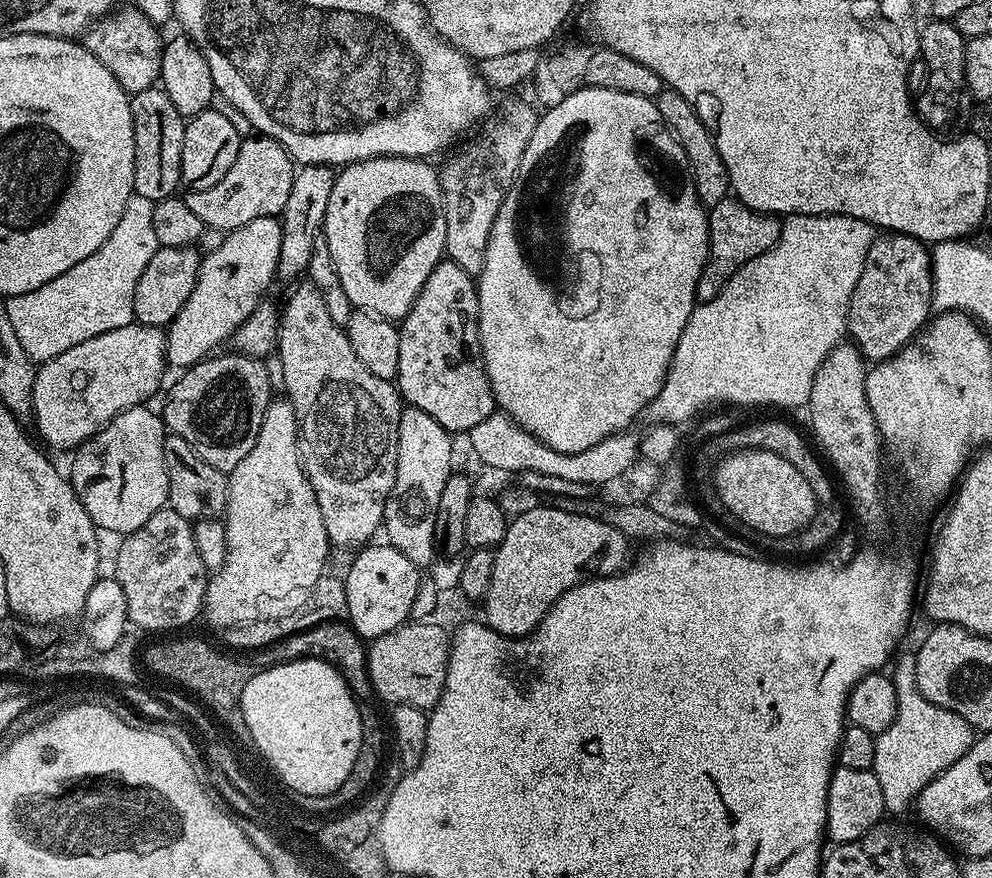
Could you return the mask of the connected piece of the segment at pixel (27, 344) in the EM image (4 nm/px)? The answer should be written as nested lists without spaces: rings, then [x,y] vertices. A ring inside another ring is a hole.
[[[133,194],[124,201],[124,209],[116,218],[114,230],[110,230],[106,239],[93,248],[90,255],[84,256],[82,262],[60,272],[58,278],[50,278],[42,286],[28,289],[26,294],[9,296],[3,301],[10,326],[14,326],[18,342],[22,342],[22,350],[34,362],[53,360],[58,358],[58,354],[66,354],[66,350],[86,342],[86,338],[98,338],[98,334],[106,334],[110,330],[118,330],[118,326],[133,323],[134,290],[138,286],[138,278],[142,278],[142,270],[146,270],[150,258],[154,258],[160,247],[158,234],[154,234],[153,200]]]

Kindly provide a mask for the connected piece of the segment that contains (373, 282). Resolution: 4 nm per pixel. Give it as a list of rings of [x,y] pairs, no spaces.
[[[375,156],[369,160],[358,160],[339,169],[334,190],[330,190],[330,206],[326,206],[322,239],[328,244],[330,258],[334,258],[334,266],[338,270],[338,278],[342,282],[342,290],[346,290],[346,298],[350,298],[353,309],[370,312],[384,320],[399,322],[414,306],[426,278],[430,278],[430,270],[438,266],[440,260],[446,256],[446,218],[444,217],[444,203],[440,193],[440,173],[435,167],[431,168],[427,159],[414,160],[405,156]]]

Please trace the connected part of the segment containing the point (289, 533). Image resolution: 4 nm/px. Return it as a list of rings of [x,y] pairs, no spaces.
[[[276,398],[269,404],[266,414],[262,418],[262,430],[258,434],[258,442],[254,442],[254,450],[250,450],[250,454],[246,454],[246,458],[242,458],[242,462],[238,462],[238,466],[234,466],[234,470],[227,473],[228,478],[228,507],[223,513],[222,519],[224,529],[226,530],[226,562],[222,562],[222,566],[217,572],[211,573],[208,578],[208,589],[204,595],[203,615],[208,615],[208,620],[217,630],[233,628],[239,624],[249,624],[255,620],[261,619],[264,604],[268,604],[271,600],[284,600],[291,592],[303,593],[305,590],[311,590],[325,575],[328,564],[328,551],[330,545],[328,535],[326,534],[326,522],[322,518],[322,510],[318,506],[318,498],[314,494],[314,490],[310,486],[308,476],[304,473],[304,465],[300,459],[300,441],[296,431],[296,415],[291,404],[287,399]]]

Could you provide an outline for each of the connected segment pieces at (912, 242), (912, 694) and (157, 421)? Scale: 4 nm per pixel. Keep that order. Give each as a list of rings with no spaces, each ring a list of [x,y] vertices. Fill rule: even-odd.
[[[881,231],[866,254],[862,278],[858,278],[850,298],[847,335],[851,343],[860,349],[865,361],[887,360],[923,329],[933,312],[929,245],[901,232]]]
[[[901,651],[895,657],[896,669],[890,672],[892,685],[898,698],[896,707],[896,717],[890,726],[886,726],[884,732],[876,736],[876,745],[874,746],[874,762],[870,771],[878,778],[878,786],[882,786],[882,798],[884,799],[885,809],[889,813],[909,811],[910,805],[915,801],[916,795],[926,787],[934,777],[945,772],[966,750],[970,750],[974,739],[974,730],[964,721],[956,712],[946,710],[934,702],[930,702],[926,697],[916,689],[916,653]]]
[[[148,406],[131,408],[120,412],[103,428],[79,448],[75,449],[72,460],[70,479],[72,488],[78,494],[82,506],[86,506],[86,514],[90,514],[97,529],[117,532],[117,537],[129,536],[138,530],[158,510],[168,502],[168,471],[164,457],[164,438],[166,429],[161,413],[151,412]]]

